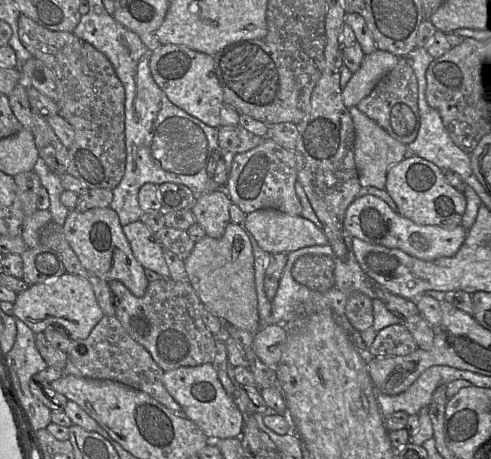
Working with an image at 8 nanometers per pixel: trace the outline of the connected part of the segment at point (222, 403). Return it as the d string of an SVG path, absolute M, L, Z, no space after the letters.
M212 363L165 371L163 382L169 394L181 406L184 415L194 422L208 438L211 440L239 438L245 415L227 394Z

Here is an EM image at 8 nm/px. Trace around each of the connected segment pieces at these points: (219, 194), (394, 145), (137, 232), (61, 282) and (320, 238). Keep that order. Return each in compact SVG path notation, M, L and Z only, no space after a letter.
M225 189L205 193L198 196L192 212L195 216L196 223L206 232L206 235L219 239L231 223L230 206L232 201Z
M357 106L349 108L355 128L355 165L362 187L386 189L388 170L406 158L408 146L391 137L381 126L362 113Z
M141 220L123 226L123 232L137 261L145 268L162 277L170 277L170 271L163 256L163 246L155 233Z
M65 272L55 280L31 285L18 293L13 316L23 321L35 334L43 332L52 324L59 324L66 328L72 340L77 340L87 338L104 313L88 280Z
M260 209L246 215L245 230L270 254L329 244L324 231L313 222L276 209Z

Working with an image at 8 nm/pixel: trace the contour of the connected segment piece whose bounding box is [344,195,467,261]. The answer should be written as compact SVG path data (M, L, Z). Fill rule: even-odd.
M374 195L357 197L348 207L344 228L352 237L365 242L402 250L408 255L431 261L454 256L463 245L467 230L462 226L445 229L439 226L422 226L395 212L388 204Z

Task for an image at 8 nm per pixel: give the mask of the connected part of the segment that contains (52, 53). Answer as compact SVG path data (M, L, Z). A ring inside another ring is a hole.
M21 14L18 35L24 48L33 58L42 61L55 76L58 114L74 129L74 140L68 148L66 173L77 178L89 189L113 190L121 181L126 167L125 89L108 58L73 32L49 30Z

